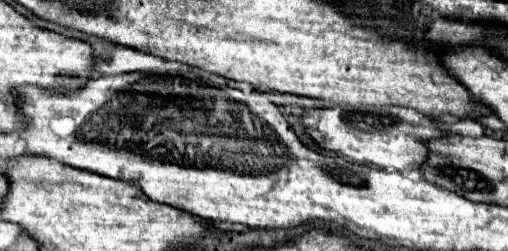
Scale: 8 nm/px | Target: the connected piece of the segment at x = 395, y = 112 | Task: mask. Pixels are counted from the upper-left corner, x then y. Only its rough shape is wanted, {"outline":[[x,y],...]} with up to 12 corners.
{"outline":[[408,107],[306,113],[320,149],[400,173],[450,137]]}

